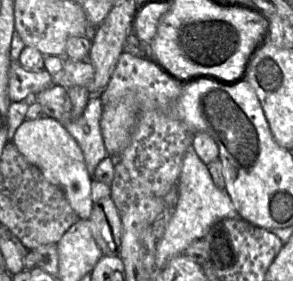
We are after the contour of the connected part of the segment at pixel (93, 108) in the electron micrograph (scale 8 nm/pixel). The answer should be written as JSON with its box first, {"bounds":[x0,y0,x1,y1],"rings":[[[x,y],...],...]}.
{"bounds":[58,90,108,177],"rings":[[[67,90],[64,111],[58,119],[79,145],[90,177],[93,177],[97,165],[108,155],[100,129],[102,108],[100,96],[90,96],[83,114],[74,118]]]}

